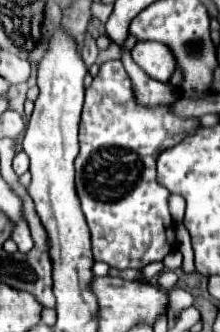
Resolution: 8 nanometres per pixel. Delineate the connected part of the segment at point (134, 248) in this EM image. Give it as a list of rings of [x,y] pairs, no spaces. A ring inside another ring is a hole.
[[[106,61],[100,65],[98,77],[86,89],[80,121],[80,153],[76,157],[76,193],[92,233],[94,261],[104,261],[116,269],[142,269],[152,261],[162,261],[174,249],[176,233],[168,209],[170,193],[156,181],[156,159],[164,149],[174,147],[198,127],[198,119],[180,119],[170,113],[170,107],[148,109],[136,105],[132,83],[122,61]]]

